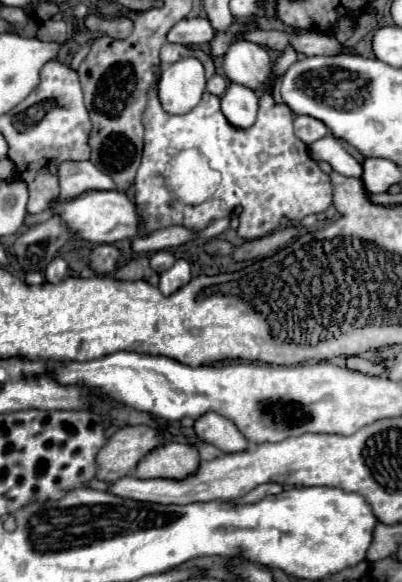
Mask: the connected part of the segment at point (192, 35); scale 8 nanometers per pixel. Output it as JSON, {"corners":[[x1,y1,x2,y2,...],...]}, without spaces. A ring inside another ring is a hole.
{"corners":[[195,17,195,19,183,19,179,21,167,35,167,41,181,43,181,45,201,45,211,43,217,31,211,27,209,19]]}

